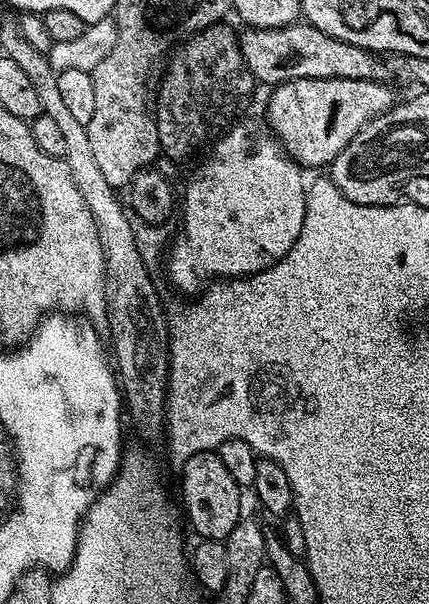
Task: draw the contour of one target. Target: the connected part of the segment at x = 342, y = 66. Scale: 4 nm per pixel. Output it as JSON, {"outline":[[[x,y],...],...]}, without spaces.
{"outline":[[[298,20],[283,28],[245,28],[239,41],[243,60],[258,83],[294,82],[300,78],[342,78],[343,80],[381,80],[387,74],[387,66],[380,62],[372,50],[364,50],[355,44],[335,40],[305,20]]]}

